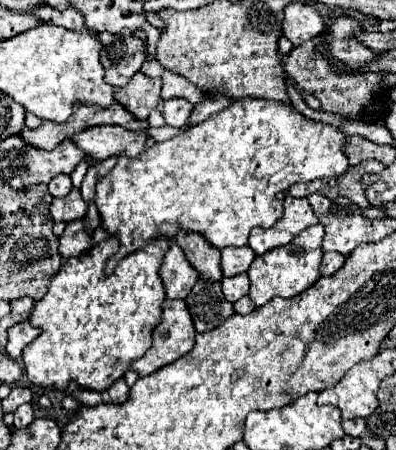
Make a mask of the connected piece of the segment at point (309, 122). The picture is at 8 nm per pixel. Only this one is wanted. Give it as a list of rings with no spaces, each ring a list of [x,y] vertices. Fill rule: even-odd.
[[[242,97],[242,99],[234,99],[226,109],[210,115],[206,121],[186,129],[184,133],[178,133],[176,137],[168,139],[168,141],[162,141],[162,143],[154,143],[152,147],[148,147],[146,151],[142,151],[138,157],[128,157],[128,155],[120,155],[118,163],[114,165],[114,169],[102,177],[96,185],[96,207],[98,207],[98,213],[104,221],[104,227],[108,233],[120,237],[120,247],[118,252],[110,258],[106,264],[106,275],[112,274],[118,262],[129,255],[138,251],[138,247],[142,247],[146,241],[150,241],[152,237],[156,235],[166,235],[166,237],[174,237],[178,233],[178,229],[190,229],[190,231],[198,231],[202,233],[214,247],[218,249],[224,249],[228,245],[234,245],[234,247],[242,247],[248,243],[248,235],[254,227],[274,227],[276,221],[282,217],[282,201],[276,199],[276,195],[280,191],[286,191],[290,185],[294,183],[306,183],[306,181],[314,181],[314,179],[324,179],[324,177],[336,177],[336,175],[342,175],[348,171],[350,163],[348,163],[348,157],[346,157],[346,151],[344,151],[344,145],[348,143],[348,135],[344,135],[338,127],[334,125],[328,125],[328,123],[322,123],[322,121],[314,121],[314,119],[308,119],[304,117],[292,103],[282,103],[282,101],[268,101],[268,99],[252,99],[252,97]]]

